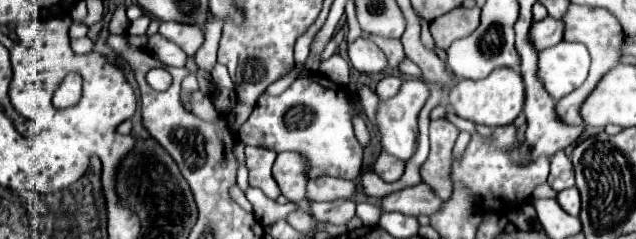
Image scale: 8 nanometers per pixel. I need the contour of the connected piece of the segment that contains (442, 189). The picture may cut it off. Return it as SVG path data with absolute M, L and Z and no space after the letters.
M435 119L429 125L431 151L421 167L421 181L429 185L443 201L447 201L451 195L449 171L451 171L451 151L457 141L457 135L459 129L447 119Z

